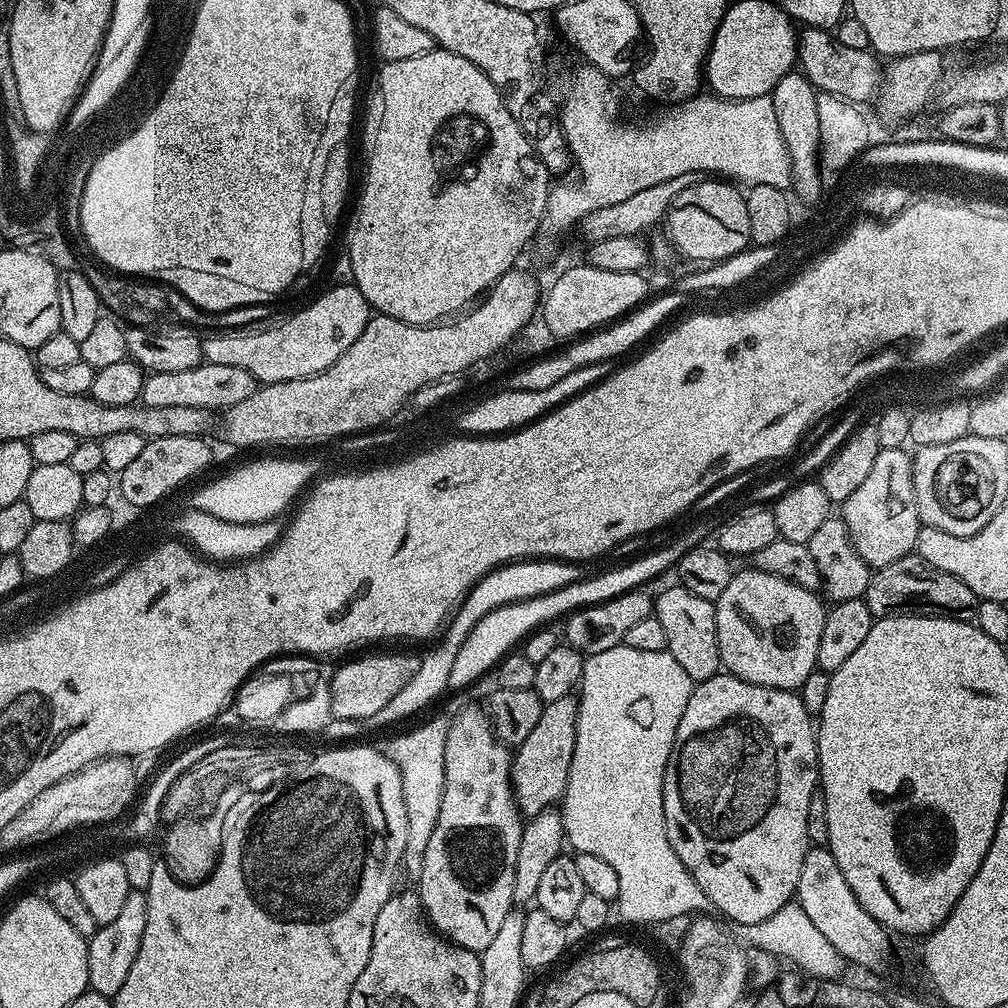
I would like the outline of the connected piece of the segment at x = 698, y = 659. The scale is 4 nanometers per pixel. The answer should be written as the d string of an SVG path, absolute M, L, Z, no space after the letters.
M676 582L673 583L673 588L664 588L660 593L655 593L654 615L658 618L658 622L662 622L662 630L666 634L666 650L674 658L674 662L678 662L678 666L682 666L686 674L690 674L692 681L705 680L721 671L722 665L718 650L718 618L713 601L698 598L698 594L690 594L690 590L686 590Z

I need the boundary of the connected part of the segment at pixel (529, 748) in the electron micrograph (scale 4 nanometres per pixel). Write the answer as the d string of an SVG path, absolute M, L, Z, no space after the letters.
M575 695L558 698L558 702L544 705L542 718L526 737L526 742L515 745L512 757L512 793L520 815L531 818L542 814L547 808L561 803L568 785L570 762L574 758L578 700Z

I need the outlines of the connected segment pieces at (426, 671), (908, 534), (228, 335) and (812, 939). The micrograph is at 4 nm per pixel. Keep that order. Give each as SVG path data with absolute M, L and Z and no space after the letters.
M533 558L511 564L502 564L499 568L493 568L491 572L487 572L472 587L476 591L476 600L464 597L443 629L444 641L437 648L432 648L423 653L423 663L419 669L419 675L416 675L409 687L404 688L404 692L400 692L400 696L396 696L396 701L387 712L385 719L391 721L400 720L403 716L412 716L419 708L426 707L432 699L437 699L441 695L440 684L448 688L448 683L444 680L444 676L450 678L448 664L454 666L454 654L458 654L458 650L462 646L462 642L466 642L470 630L474 630L476 623L482 618L486 618L486 614L490 614L507 604L522 602L535 596L545 596L554 590L565 588L567 584L575 584L578 579L576 568L577 565L572 562L561 562L551 558Z
M903 447L881 448L862 486L842 501L844 529L860 559L873 570L890 566L890 562L898 562L898 558L909 555L916 547L922 527L914 502L912 456L904 451Z
M353 283L336 284L329 292L322 293L317 300L310 301L301 312L286 317L281 324L276 324L273 328L264 328L261 332L252 332L256 330L216 330L205 335L202 340L204 359L207 363L218 366L238 366L239 369L246 370L260 384L306 378L334 366L334 362L338 362L338 358L342 358L342 354L346 354L346 350L350 350L350 346L354 346L358 334L362 334L362 330L366 330L369 319L368 303L364 295L356 289L356 285Z
M795 902L782 906L782 910L770 914L770 918L762 922L739 925L738 936L750 947L766 950L781 961L789 960L792 963L789 965L795 966L799 971L807 972L810 976L815 976L821 982L835 981L844 976L842 974L844 968L846 969L845 960L838 954L838 950L834 950L834 946L830 946L829 940L815 928L814 922L810 922L806 910L802 910Z

